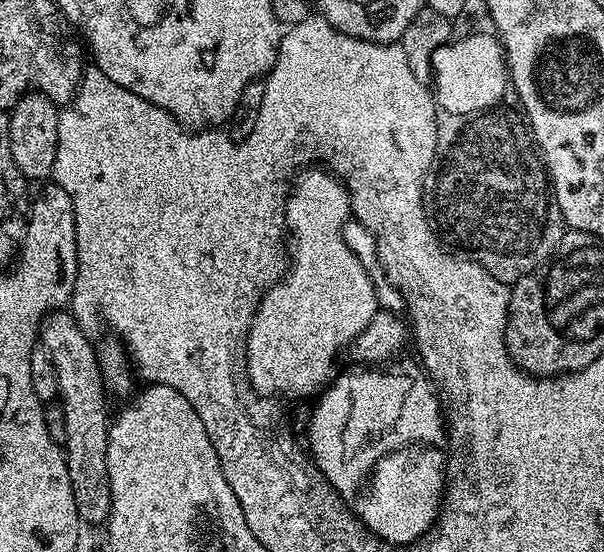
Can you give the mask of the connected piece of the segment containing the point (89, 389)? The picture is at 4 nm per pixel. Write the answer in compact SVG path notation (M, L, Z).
M56 311L47 314L39 324L38 344L45 346L53 359L53 367L57 367L57 387L59 388L58 404L65 411L65 435L67 443L65 456L69 467L69 483L73 487L73 503L77 503L77 515L84 526L106 526L111 514L111 484L109 483L109 467L107 452L109 451L109 431L112 418L107 417L107 401L109 394L103 383L99 355L96 346L87 339L88 334L75 321L69 311Z

